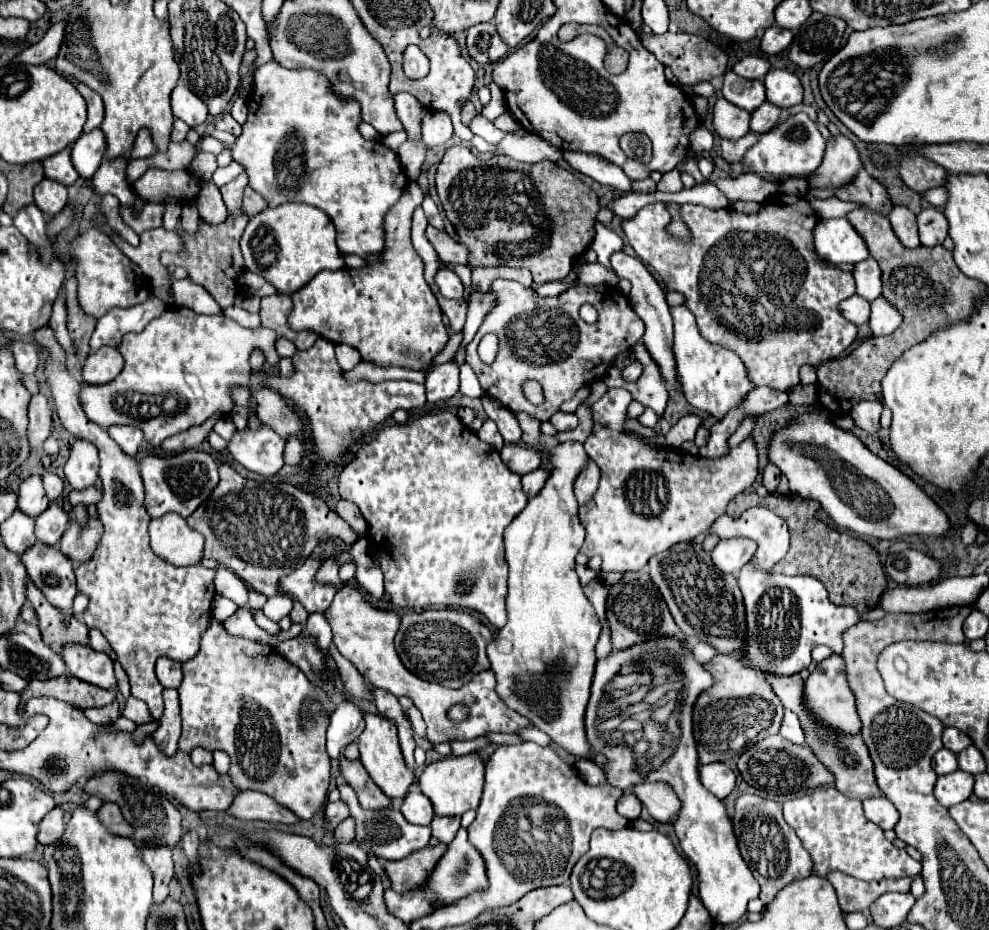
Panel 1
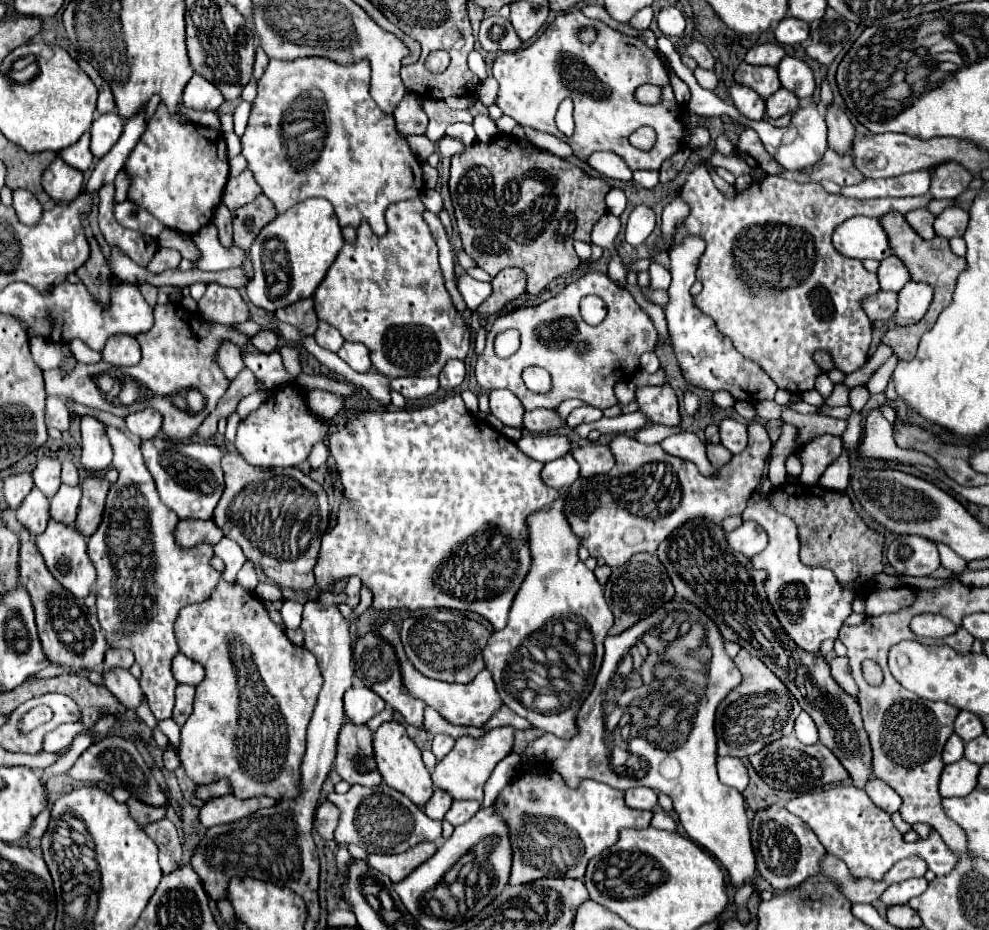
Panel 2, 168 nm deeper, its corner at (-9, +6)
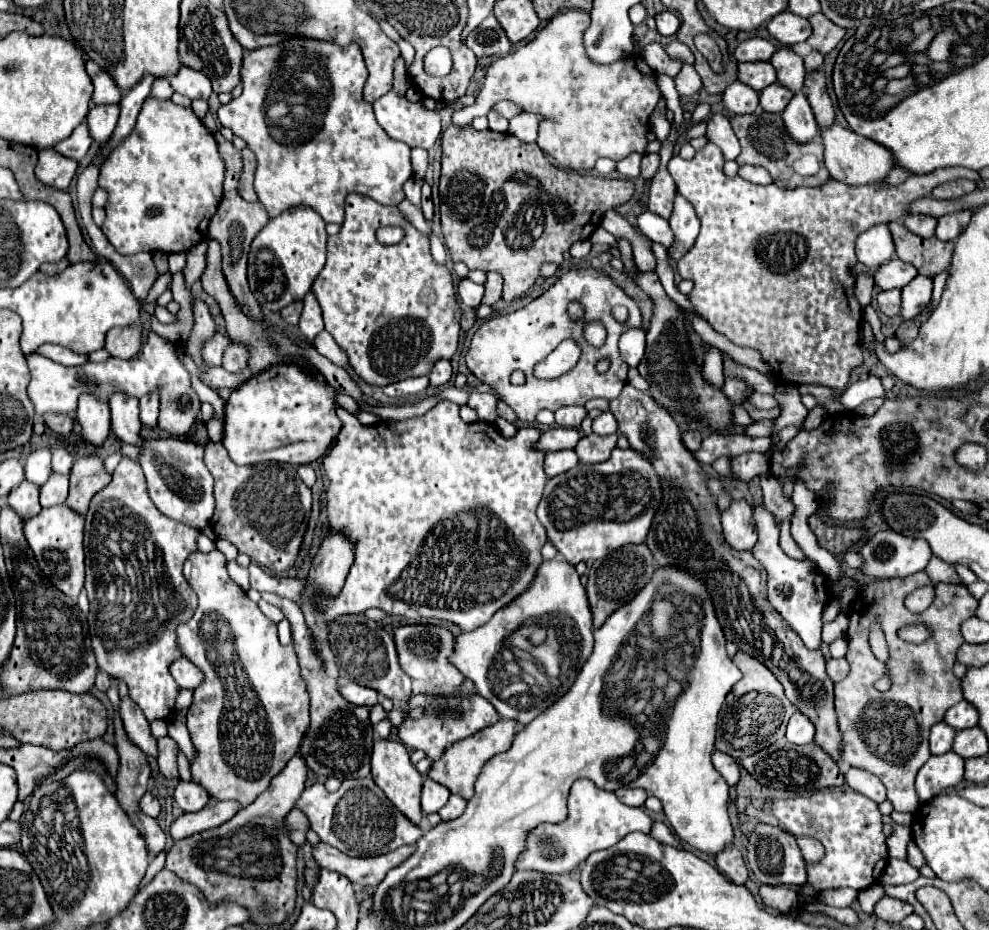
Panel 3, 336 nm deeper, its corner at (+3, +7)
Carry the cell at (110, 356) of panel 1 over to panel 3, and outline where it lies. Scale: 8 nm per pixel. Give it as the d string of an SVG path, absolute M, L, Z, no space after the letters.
M137 326L111 328L105 336L105 350L113 358L131 360L143 346L143 330Z

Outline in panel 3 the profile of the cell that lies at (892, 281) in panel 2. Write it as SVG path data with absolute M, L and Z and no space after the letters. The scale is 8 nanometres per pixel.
M893 258L875 270L875 286L881 290L893 290L909 284L915 276L917 276L917 270L911 264L901 262L899 258Z

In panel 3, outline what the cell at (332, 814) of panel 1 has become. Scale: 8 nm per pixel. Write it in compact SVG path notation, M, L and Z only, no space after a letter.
M291 810L291 814L287 814L289 818L287 818L287 826L289 826L289 834L291 834L291 838L293 838L293 842L297 844L297 846L301 846L301 844L305 844L305 834L307 834L307 830L311 828L311 822L309 822L309 818L307 818L307 814L305 812L301 812L301 810Z

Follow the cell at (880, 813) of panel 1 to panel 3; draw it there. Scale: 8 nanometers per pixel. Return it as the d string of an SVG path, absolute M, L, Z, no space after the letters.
M849 768L845 772L845 782L859 794L871 798L873 802L883 802L885 800L885 786L881 784L881 780L877 776L873 776L867 770L861 768Z

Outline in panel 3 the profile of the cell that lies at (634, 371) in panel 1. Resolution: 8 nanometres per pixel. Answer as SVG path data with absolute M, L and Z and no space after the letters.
M627 330L619 340L619 352L629 366L639 366L645 354L645 330Z

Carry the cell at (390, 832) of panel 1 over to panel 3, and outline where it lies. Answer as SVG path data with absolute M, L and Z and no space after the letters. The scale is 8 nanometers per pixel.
M373 778L343 780L337 792L327 792L325 786L317 782L303 792L297 808L311 818L311 828L325 844L335 846L355 858L387 854L403 844L415 844L423 836L421 826L399 814L399 810L389 802Z

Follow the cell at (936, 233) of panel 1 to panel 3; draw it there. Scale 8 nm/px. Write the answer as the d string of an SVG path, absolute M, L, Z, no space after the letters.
M961 210L961 212L953 212L953 214L937 218L935 236L939 240L955 240L967 228L967 222L971 220L971 214L973 212L969 212L969 210Z

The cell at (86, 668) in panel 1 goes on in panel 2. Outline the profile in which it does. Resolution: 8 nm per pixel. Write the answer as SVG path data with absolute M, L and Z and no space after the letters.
M115 669L109 673L103 673L105 687L119 699L121 705L125 705L127 711L135 711L143 703L143 691L139 687L139 681L127 671L127 669Z

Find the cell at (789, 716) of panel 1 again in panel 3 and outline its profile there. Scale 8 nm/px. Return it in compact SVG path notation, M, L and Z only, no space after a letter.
M795 712L791 718L789 718L789 724L787 724L787 740L791 744L809 744L813 742L813 734L815 734L815 726L809 722L807 716L803 716L801 712Z

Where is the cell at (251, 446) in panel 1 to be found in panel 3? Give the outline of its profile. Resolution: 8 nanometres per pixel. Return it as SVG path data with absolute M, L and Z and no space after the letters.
M271 366L243 382L225 406L223 446L239 466L251 466L265 460L287 464L311 464L331 446L341 422L335 414L337 402L331 386L307 378L299 366Z

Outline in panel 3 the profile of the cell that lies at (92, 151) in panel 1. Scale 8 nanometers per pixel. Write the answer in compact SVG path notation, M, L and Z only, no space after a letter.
M105 104L105 106L93 106L87 114L87 128L95 144L105 144L117 124L119 106L117 104Z

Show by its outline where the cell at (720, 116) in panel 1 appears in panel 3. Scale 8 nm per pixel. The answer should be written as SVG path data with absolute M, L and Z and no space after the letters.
M733 82L723 92L723 106L729 114L753 114L757 110L757 104L757 92L741 82Z

